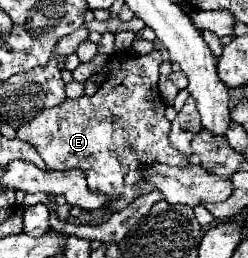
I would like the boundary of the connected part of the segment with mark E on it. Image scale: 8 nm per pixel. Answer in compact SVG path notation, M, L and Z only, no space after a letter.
M153 50L145 56L133 52L119 52L109 58L107 66L109 66L109 74L93 96L81 96L77 100L65 98L59 106L43 110L29 124L17 128L17 138L31 144L49 168L81 168L87 176L91 192L99 192L115 198L107 210L117 212L127 208L127 204L131 204L137 196L153 190L153 186L145 180L141 172L147 162L159 162L159 164L181 166L181 168L191 164L187 156L183 152L177 152L169 142L171 122L165 118L165 102L157 88L161 52Z

